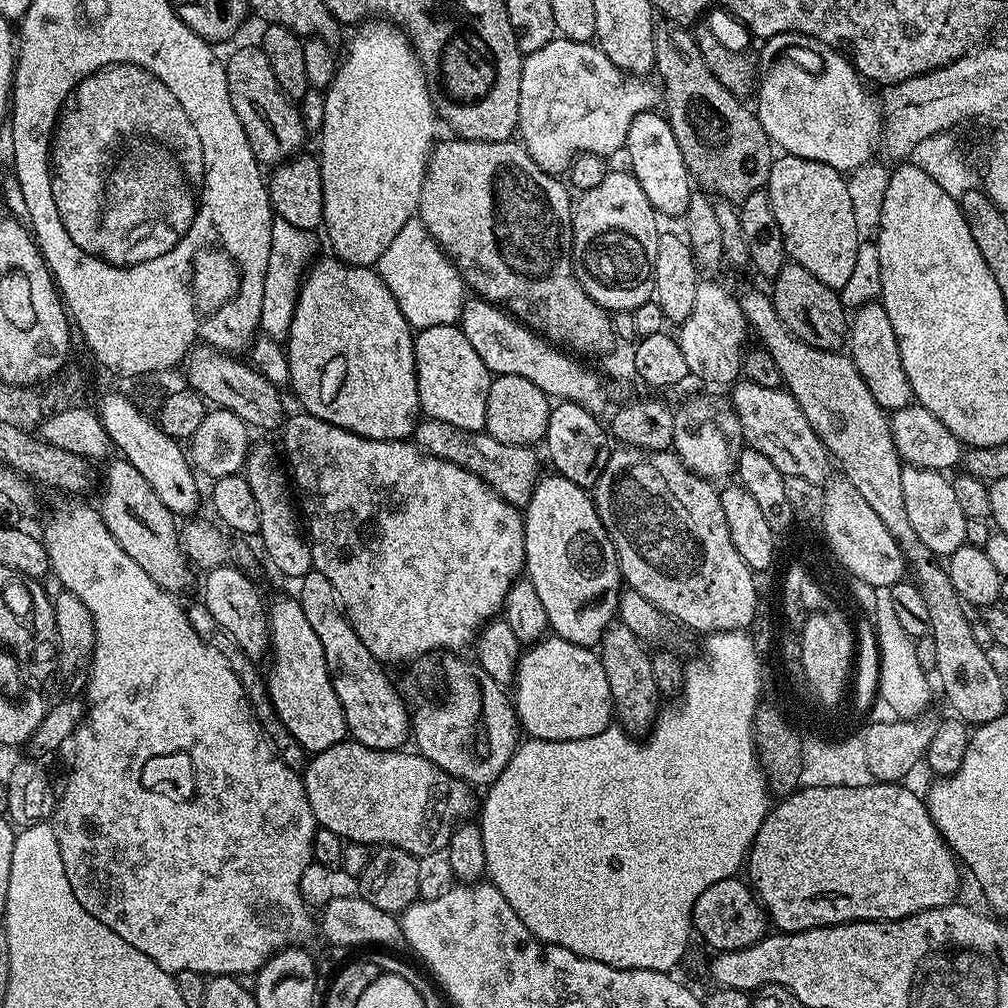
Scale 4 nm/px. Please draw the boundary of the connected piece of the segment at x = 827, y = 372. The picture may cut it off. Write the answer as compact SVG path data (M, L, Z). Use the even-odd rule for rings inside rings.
M748 288L744 293L739 293L738 299L742 306L742 314L748 320L749 329L754 333L755 339L756 336L760 339L757 341L770 354L770 358L774 358L783 387L798 402L802 414L806 414L806 422L810 422L810 426L818 434L831 459L837 465L840 463L840 468L844 471L841 472L843 479L848 480L850 486L854 486L854 490L862 494L862 498L866 498L868 505L874 506L874 514L882 518L884 525L891 530L892 537L904 549L907 571L922 590L922 599L926 601L930 613L931 634L938 657L934 672L936 676L940 675L940 688L944 691L949 706L956 711L953 713L969 726L994 722L1006 711L1004 684L1000 681L1000 672L988 657L989 649L978 646L977 640L974 639L973 621L968 620L969 609L954 590L954 586L950 586L947 567L928 549L926 542L922 542L922 538L914 534L914 526L910 526L910 517L906 514L906 498L902 494L902 470L905 465L894 446L889 413L882 406L878 406L878 402L874 402L874 394L870 394L866 382L862 382L862 374L858 374L851 355L840 350L827 352L793 336L790 329L784 327L782 318L778 318L771 295L767 291L759 292L756 288Z

